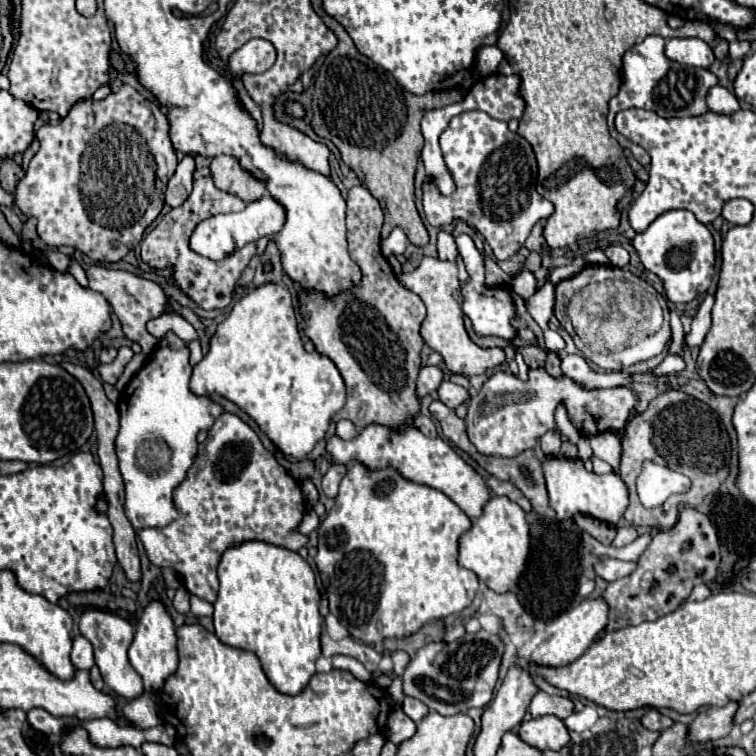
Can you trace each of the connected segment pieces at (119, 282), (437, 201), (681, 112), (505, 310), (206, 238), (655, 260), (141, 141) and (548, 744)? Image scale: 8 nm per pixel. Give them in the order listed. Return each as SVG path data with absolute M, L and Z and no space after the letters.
M96 265L96 267L90 267L90 269L86 271L86 275L88 275L90 289L100 291L100 293L112 303L112 311L114 311L114 315L120 319L120 325L122 325L124 335L126 335L128 339L138 341L138 343L142 345L142 353L134 355L115 384L118 391L122 392L126 389L126 385L130 383L132 377L134 377L143 366L150 351L158 345L158 339L154 339L154 337L146 331L146 321L152 319L152 317L156 317L156 315L160 315L162 311L166 311L166 295L162 293L162 289L160 289L154 281L136 277L136 275L128 273L128 271L116 271L116 269L108 269L108 267Z
M468 111L468 135L466 135L464 123L448 127L440 135L440 147L442 147L446 167L454 177L456 191L450 197L442 197L434 189L434 185L430 183L424 185L424 215L428 223L440 229L442 225L452 223L452 219L464 219L466 223L476 227L486 237L496 259L510 259L520 247L524 247L524 241L530 229L534 227L534 223L538 219L550 217L554 211L554 205L546 201L542 195L538 195L536 191L538 169L536 169L536 159L534 159L534 151L530 143L524 137L520 137L518 133L512 133L508 129L508 123L492 119L484 111Z
M650 35L642 43L634 45L628 49L622 57L622 69L620 69L620 91L616 97L610 99L610 111L608 111L608 127L610 135L624 147L630 149L632 155L640 165L648 169L650 165L650 155L646 153L644 147L632 143L624 135L620 135L614 127L614 115L622 109L630 107L640 107L640 109L654 109L660 117L692 117L706 113L706 93L710 87L718 83L718 77L708 71L708 69L696 69L688 65L680 65L676 61L670 61L664 55L664 37L660 35Z
M458 235L456 245L458 245L458 255L462 257L462 261L466 265L466 271L470 275L470 281L462 287L464 315L472 321L474 329L480 335L498 335L498 337L504 337L504 339L512 339L516 335L516 331L510 325L510 321L514 317L514 307L510 303L510 291L508 291L510 287L502 285L502 287L490 289L490 287L484 285L484 259L478 253L478 249L474 247L474 243L472 243L472 239L468 235Z
M266 193L264 197L246 203L246 207L238 213L212 215L202 223L198 223L190 235L190 249L202 257L210 257L218 261L218 259L224 259L226 255L232 255L234 251L238 251L250 241L258 241L264 235L278 233L284 227L284 223L286 223L286 209L272 195Z
M678 209L662 213L656 221L648 225L644 233L638 233L632 239L632 245L638 251L642 265L664 281L668 301L688 303L700 293L706 293L706 289L710 287L716 263L714 239L706 225L696 221L690 211Z
M122 85L118 93L110 93L106 99L102 101L96 101L96 99L82 99L78 103L72 105L70 113L58 123L58 125L44 125L36 131L36 137L40 141L40 151L34 155L34 159L30 161L30 167L24 175L22 181L18 181L16 185L16 193L12 195L12 201L20 207L20 211L24 215L32 215L38 219L38 235L40 239L50 245L50 247L62 247L62 245L68 245L68 247L74 247L78 251L82 251L84 255L88 255L92 261L96 263L106 263L106 265L112 265L112 263L118 263L126 257L128 251L134 249L134 245L140 243L142 235L144 235L144 229L160 215L162 211L162 205L164 205L164 189L166 189L166 183L168 179L174 175L176 171L176 151L174 151L174 145L170 141L170 121L168 117L160 111L158 105L154 105L152 101L148 101L140 91L136 91L134 87L130 85Z
M544 715L544 717L522 721L518 727L518 735L522 741L526 741L528 745L540 751L546 751L546 749L558 751L570 741L566 725L562 723L562 719L554 715Z

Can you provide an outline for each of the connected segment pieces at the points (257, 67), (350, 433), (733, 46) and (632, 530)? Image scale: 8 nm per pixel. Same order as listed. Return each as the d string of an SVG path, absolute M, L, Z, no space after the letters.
M266 39L248 41L238 53L228 59L228 67L240 77L242 73L262 73L276 61L276 49Z
M338 421L336 423L336 435L340 439L344 439L344 441L350 441L350 439L354 439L358 435L358 429L350 421Z
M732 41L730 43L730 49L728 49L728 55L730 55L730 59L742 59L742 57L746 57L748 55L748 51L750 51L750 43L748 41Z
M632 525L620 527L620 529L618 529L618 535L616 535L616 539L614 539L614 547L624 547L624 545L632 543L636 537L638 537L636 527L632 527Z

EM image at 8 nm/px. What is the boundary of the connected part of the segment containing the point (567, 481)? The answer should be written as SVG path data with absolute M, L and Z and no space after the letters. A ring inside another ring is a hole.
M548 457L544 461L544 475L550 485L548 487L548 499L550 507L556 511L556 517L570 519L576 511L582 511L586 515L592 515L600 521L606 521L610 525L616 525L616 521L622 517L626 505L628 505L628 489L620 475L608 473L608 475L596 475L588 473L580 459L560 459L560 457Z

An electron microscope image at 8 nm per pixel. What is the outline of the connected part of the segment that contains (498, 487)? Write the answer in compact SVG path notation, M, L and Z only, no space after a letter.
M490 477L486 483L490 485L493 494L508 497L510 501L518 503L526 513L530 513L530 501L520 493L520 489L518 489L514 483L510 483L510 481L500 481L500 479L496 479L496 477Z

